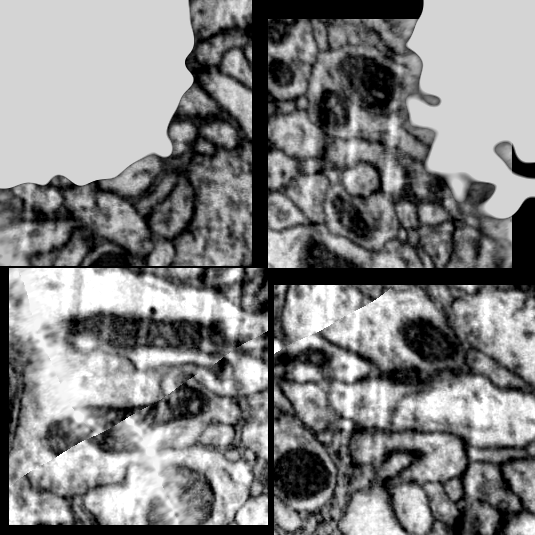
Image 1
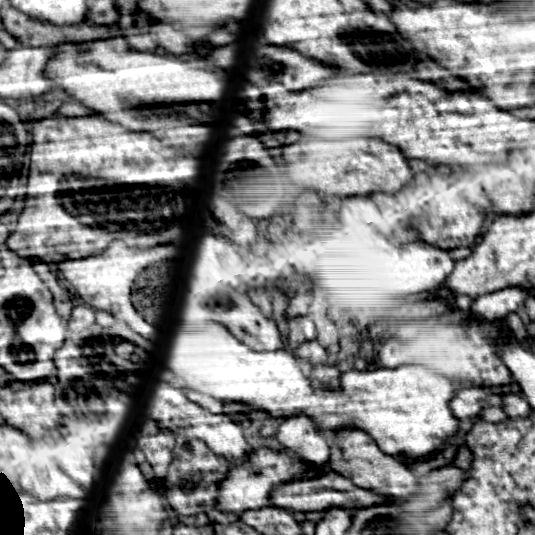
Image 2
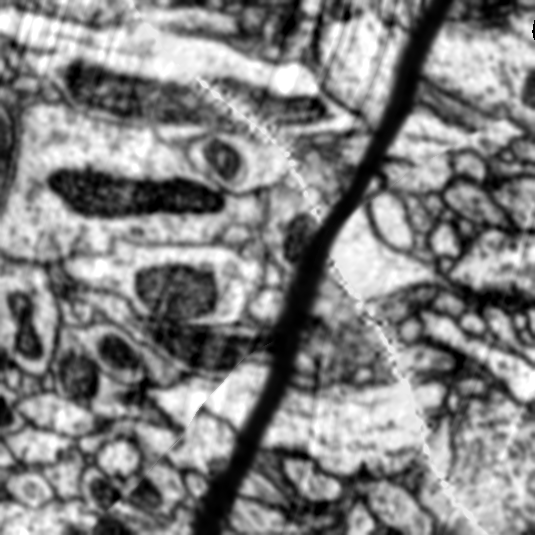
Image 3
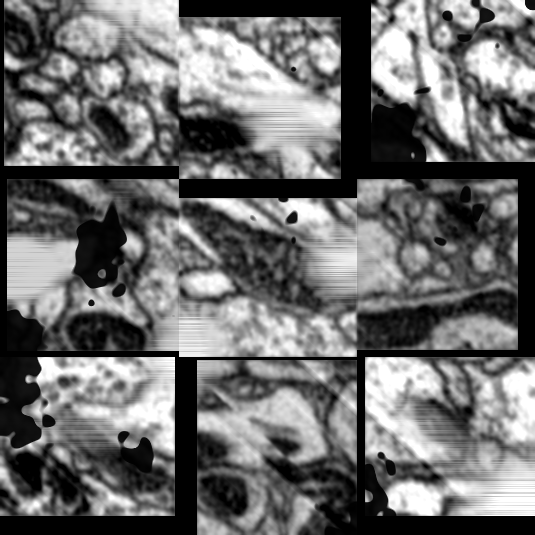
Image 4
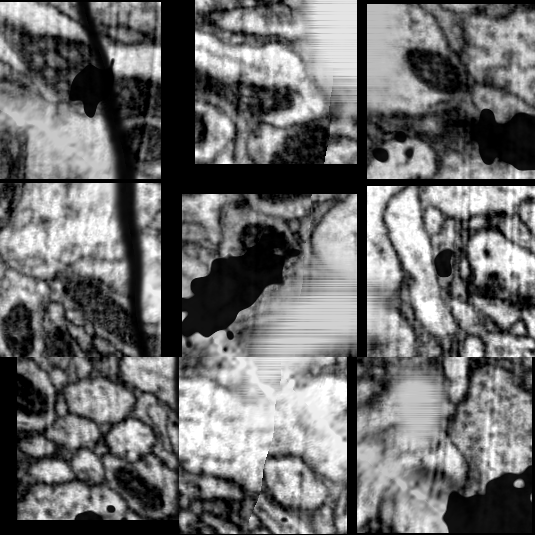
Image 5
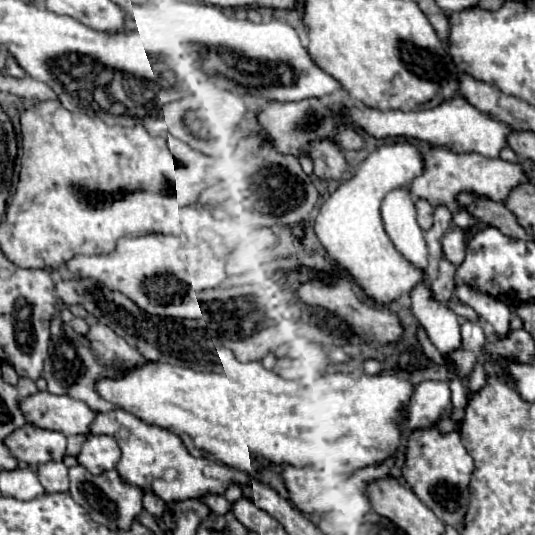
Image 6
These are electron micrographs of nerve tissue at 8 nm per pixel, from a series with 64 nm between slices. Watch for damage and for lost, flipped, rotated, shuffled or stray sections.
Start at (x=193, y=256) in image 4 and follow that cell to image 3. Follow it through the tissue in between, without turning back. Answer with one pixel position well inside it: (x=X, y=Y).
(x=14, y=57)

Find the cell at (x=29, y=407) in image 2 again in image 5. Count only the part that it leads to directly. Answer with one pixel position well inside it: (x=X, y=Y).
(x=104, y=402)

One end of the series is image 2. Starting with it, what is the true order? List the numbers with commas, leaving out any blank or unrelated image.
2, 1, 3, 6, 5, 4

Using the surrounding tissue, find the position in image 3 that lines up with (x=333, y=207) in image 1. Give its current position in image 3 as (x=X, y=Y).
(x=89, y=484)

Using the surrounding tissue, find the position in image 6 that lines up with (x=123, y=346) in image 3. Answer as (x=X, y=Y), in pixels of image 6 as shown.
(x=115, y=342)

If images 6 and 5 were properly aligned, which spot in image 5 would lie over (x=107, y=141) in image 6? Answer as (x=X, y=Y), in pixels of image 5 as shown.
(x=99, y=132)

